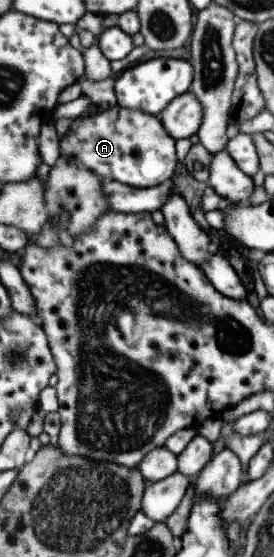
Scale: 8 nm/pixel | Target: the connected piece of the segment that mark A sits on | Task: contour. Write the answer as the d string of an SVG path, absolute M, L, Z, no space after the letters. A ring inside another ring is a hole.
M117 106L109 110L101 110L97 115L75 119L72 126L60 139L61 156L75 158L81 166L99 173L106 181L119 181L135 188L151 188L163 184L175 172L175 150L173 137L163 128L163 122L157 115L131 110Z

